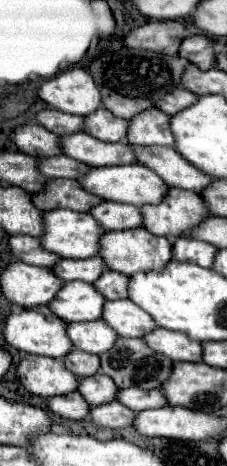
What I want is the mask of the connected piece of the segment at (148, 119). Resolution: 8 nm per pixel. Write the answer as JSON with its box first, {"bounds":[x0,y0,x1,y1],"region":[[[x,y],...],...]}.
{"bounds":[126,108,174,146],"region":[[[158,108],[140,112],[130,120],[126,140],[130,144],[142,144],[142,146],[150,146],[150,144],[172,146],[174,140],[172,140],[170,128],[168,128],[168,120],[170,120],[170,116],[160,112]]]}

